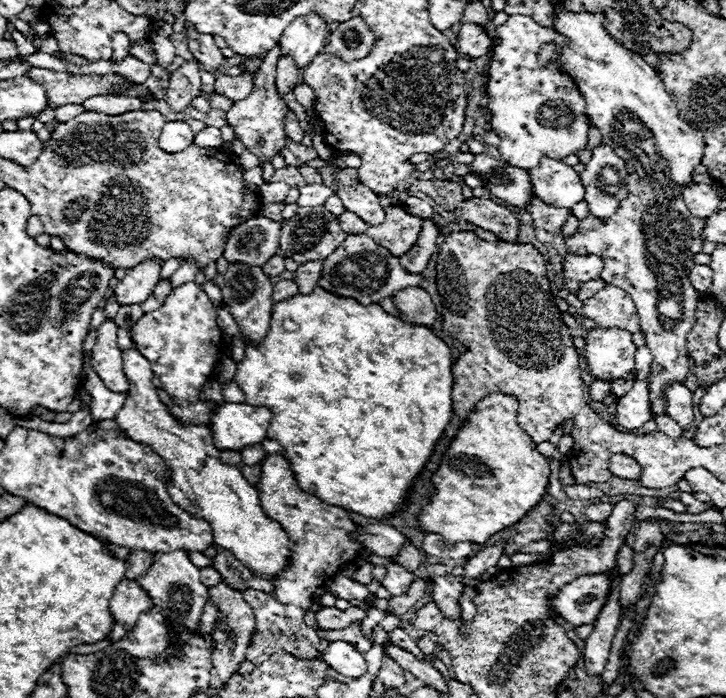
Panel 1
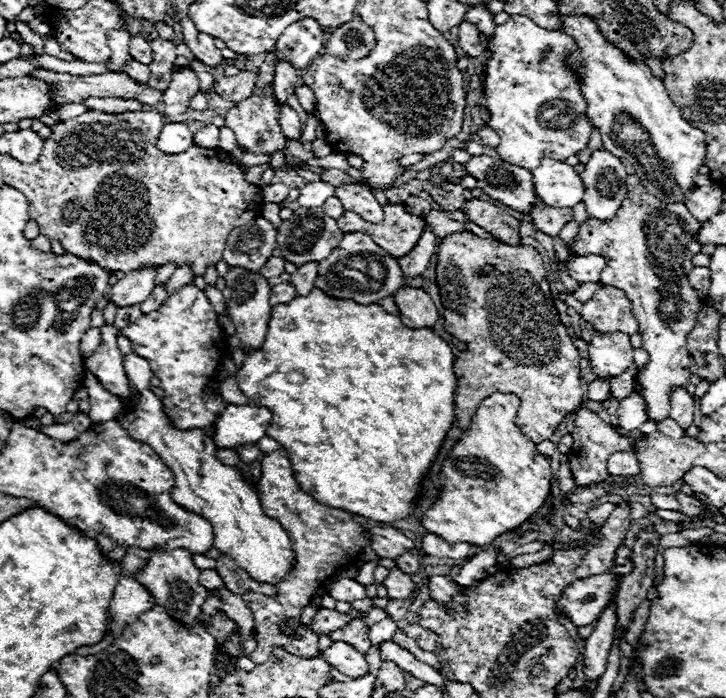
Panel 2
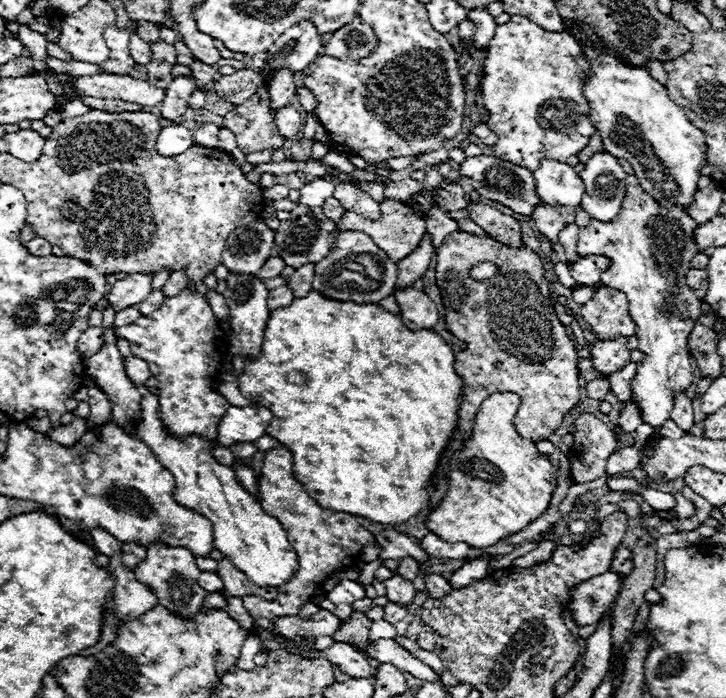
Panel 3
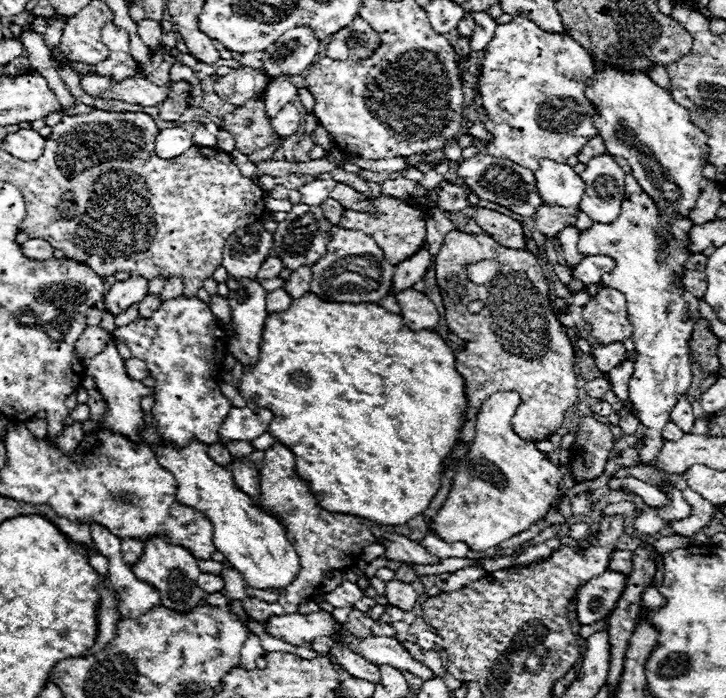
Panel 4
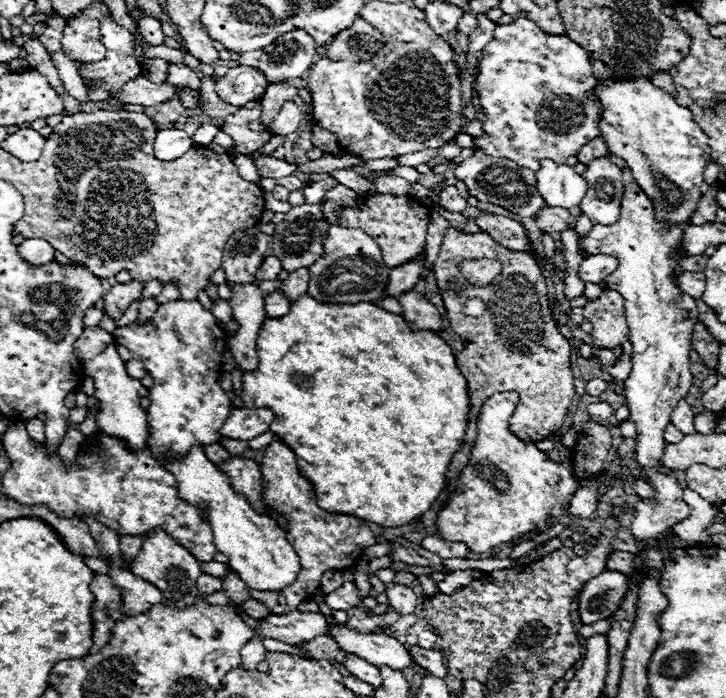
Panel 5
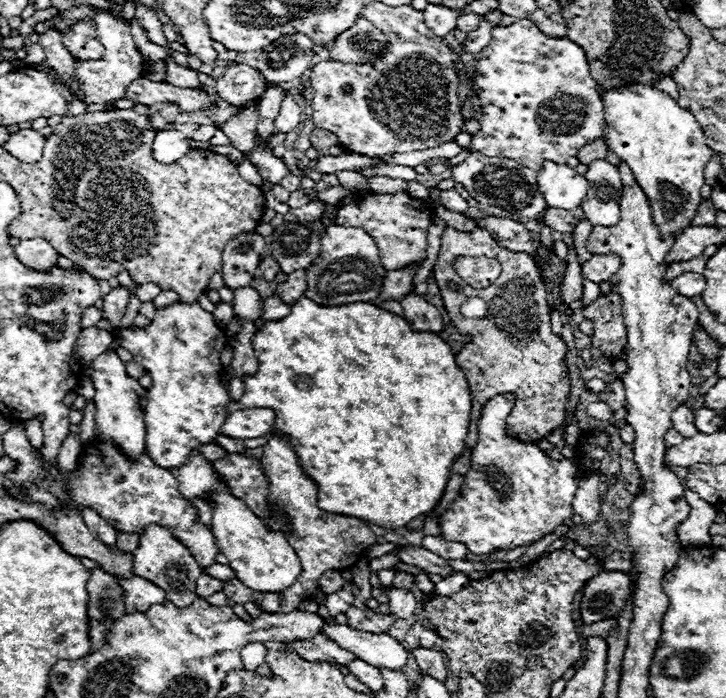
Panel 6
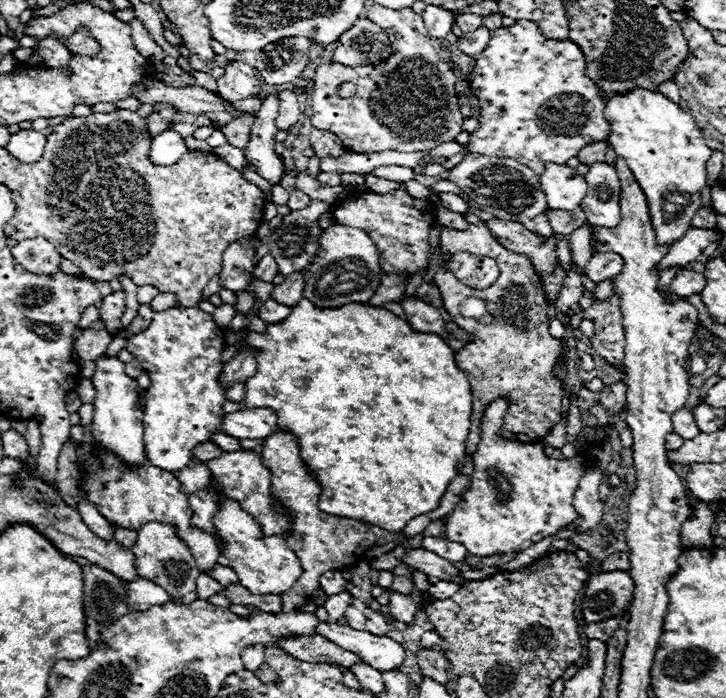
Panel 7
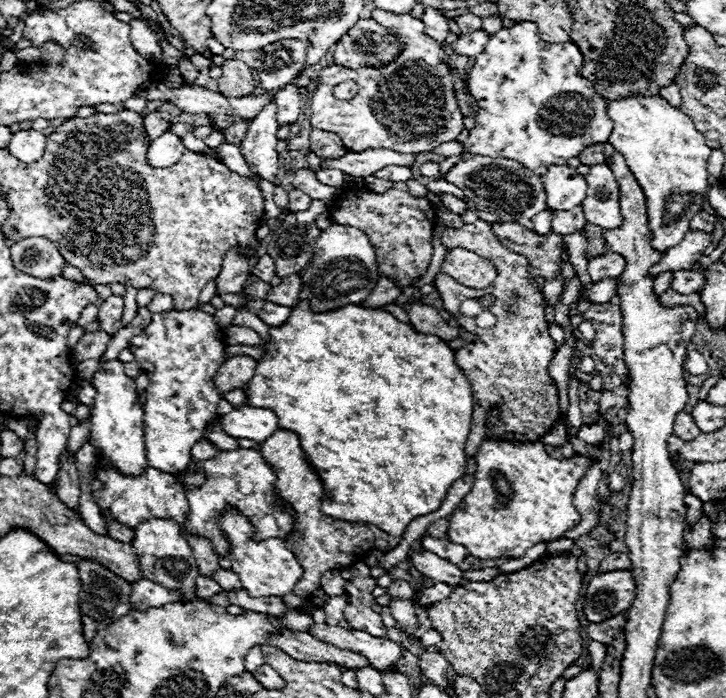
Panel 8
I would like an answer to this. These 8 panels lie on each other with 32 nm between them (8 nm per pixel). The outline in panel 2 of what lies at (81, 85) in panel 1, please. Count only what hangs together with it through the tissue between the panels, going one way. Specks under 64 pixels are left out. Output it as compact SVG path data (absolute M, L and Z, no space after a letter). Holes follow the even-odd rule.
M34 70L34 78L42 78L44 82L52 82L58 92L52 92L52 98L56 104L68 104L68 102L84 102L88 96L98 96L98 98L126 98L126 100L138 100L140 104L156 104L162 100L162 92L156 92L156 88L150 88L146 82L136 82L126 74L116 74L116 72L106 72L106 74L96 74L96 76L70 76L70 74L58 74L50 70Z

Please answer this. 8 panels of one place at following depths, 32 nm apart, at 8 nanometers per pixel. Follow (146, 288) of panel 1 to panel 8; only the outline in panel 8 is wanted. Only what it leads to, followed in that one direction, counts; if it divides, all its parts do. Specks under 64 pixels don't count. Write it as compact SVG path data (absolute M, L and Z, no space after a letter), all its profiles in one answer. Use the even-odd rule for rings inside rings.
M110 296L108 300L104 300L104 304L98 310L100 330L106 334L118 332L122 328L122 324L120 324L122 310L124 310L124 300L120 296Z

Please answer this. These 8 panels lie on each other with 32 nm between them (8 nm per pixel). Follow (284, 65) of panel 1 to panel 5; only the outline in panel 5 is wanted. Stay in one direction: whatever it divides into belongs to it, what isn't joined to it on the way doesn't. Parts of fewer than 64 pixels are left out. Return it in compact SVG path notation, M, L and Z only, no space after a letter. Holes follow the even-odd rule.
M278 82L278 84L270 84L266 88L266 92L262 94L262 122L264 125L271 129L272 120L278 116L282 104L288 98L294 98L298 94L296 88L286 86L286 82Z

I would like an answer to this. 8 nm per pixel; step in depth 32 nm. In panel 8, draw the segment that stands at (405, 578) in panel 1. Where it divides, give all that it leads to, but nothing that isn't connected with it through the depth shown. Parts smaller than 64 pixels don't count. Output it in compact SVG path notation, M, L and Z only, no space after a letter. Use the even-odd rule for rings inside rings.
M392 600L390 602L390 612L396 624L400 626L402 632L406 634L416 634L418 630L418 620L414 616L414 602L412 600Z

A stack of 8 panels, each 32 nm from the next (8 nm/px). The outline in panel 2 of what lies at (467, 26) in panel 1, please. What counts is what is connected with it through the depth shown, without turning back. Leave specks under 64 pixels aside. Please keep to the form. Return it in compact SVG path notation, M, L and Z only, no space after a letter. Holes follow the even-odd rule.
M462 22L460 24L460 34L458 34L458 40L460 40L460 48L464 50L468 56L484 56L488 52L488 41L483 41L480 38L478 28L476 24L472 22Z

